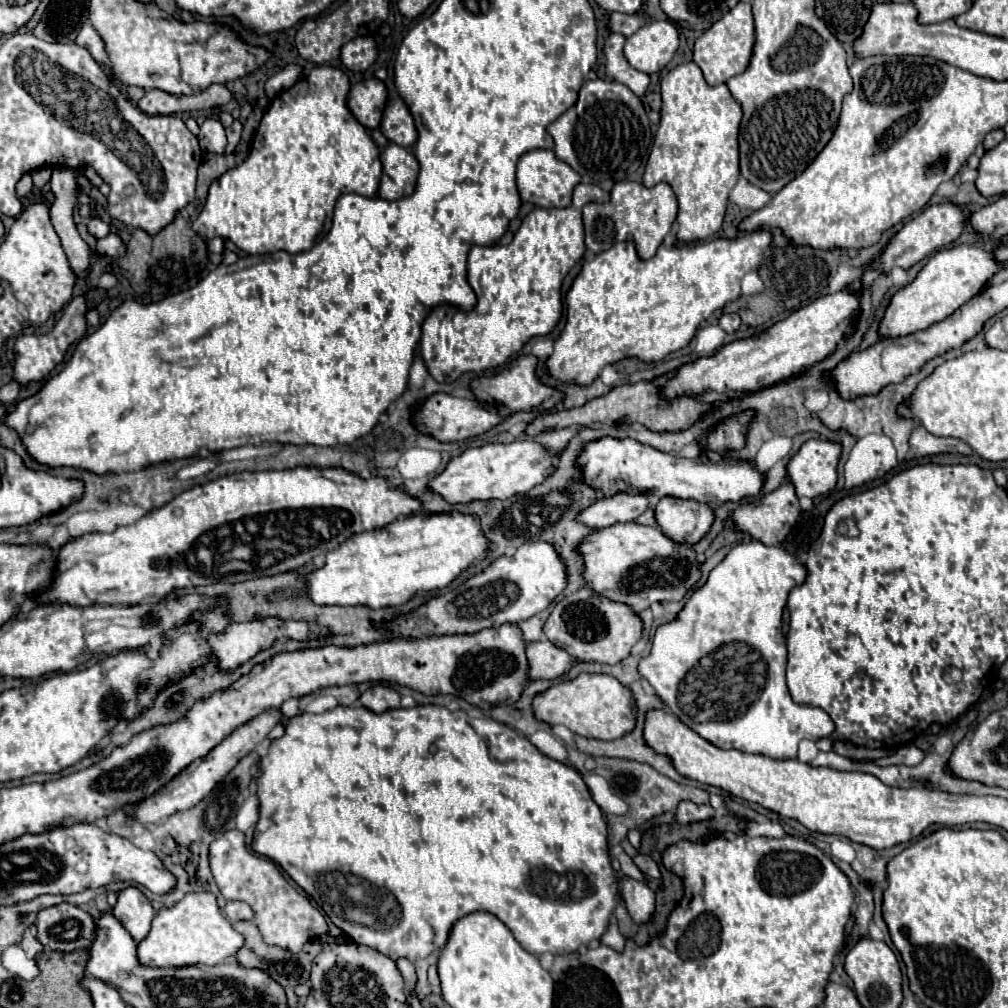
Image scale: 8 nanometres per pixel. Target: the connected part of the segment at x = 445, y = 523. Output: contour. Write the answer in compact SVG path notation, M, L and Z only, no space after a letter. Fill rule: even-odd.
M413 514L387 524L381 532L351 536L327 554L321 570L309 574L309 596L315 604L363 604L385 608L405 604L417 592L445 588L465 568L481 560L489 548L477 518L451 514Z

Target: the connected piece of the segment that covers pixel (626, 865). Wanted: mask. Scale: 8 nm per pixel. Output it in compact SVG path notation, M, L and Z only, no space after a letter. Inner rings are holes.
M625 852L617 854L617 862L619 862L619 870L623 874L627 874L629 878L635 878L635 880L641 880L643 882L643 872L633 864L633 860Z

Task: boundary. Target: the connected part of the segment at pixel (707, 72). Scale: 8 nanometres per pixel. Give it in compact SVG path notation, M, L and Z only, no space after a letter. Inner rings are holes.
M739 2L733 10L729 10L719 22L715 22L707 32L703 32L695 40L693 62L703 70L705 82L709 86L717 86L717 84L723 84L727 78L741 74L747 68L753 42L755 42L755 28L753 28L751 4Z

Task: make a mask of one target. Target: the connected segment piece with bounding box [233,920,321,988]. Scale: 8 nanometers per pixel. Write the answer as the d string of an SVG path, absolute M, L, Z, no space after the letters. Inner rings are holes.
M249 920L235 922L233 926L235 926L235 930L237 930L239 934L243 934L243 938L245 938L245 944L235 952L235 960L237 960L243 968L259 968L259 970L267 972L267 974L269 974L275 982L279 982L283 988L287 988L287 986L297 986L297 984L301 984L301 982L307 982L309 972L311 972L313 958L315 958L315 956L319 954L319 950L321 950L319 942L307 942L301 952L293 954L293 952L289 952L289 950L285 950L285 948L265 944L263 938L261 938L261 934L259 934L259 930L257 930L257 926L255 926L253 922L249 922Z

